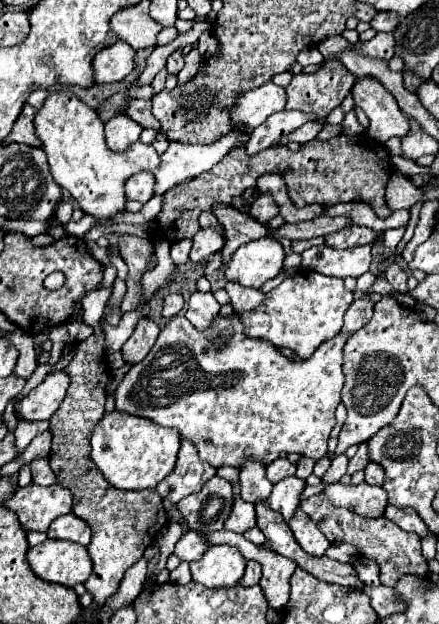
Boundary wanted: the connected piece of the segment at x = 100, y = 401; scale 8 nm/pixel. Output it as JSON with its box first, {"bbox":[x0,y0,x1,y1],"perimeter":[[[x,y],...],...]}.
{"bbox":[49,336,167,606],"perimeter":[[[89,336],[87,340],[79,342],[75,358],[65,368],[71,378],[67,396],[51,416],[49,426],[49,432],[53,434],[49,462],[57,476],[57,484],[65,486],[73,494],[71,512],[89,522],[93,530],[93,538],[87,546],[93,562],[93,572],[87,578],[85,588],[97,606],[103,606],[107,598],[117,592],[125,570],[143,556],[145,548],[157,540],[161,530],[167,526],[167,512],[157,490],[117,490],[105,482],[103,474],[99,474],[97,466],[91,462],[89,440],[95,424],[103,418],[105,386],[109,382],[109,366],[103,356],[103,336]]]}

